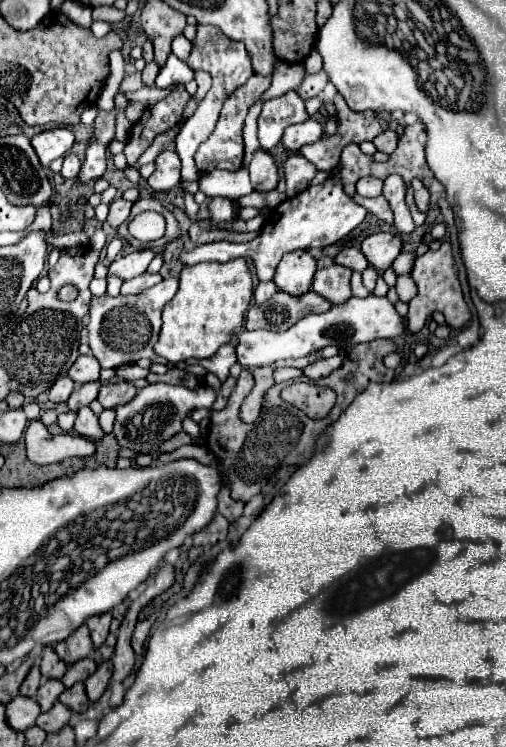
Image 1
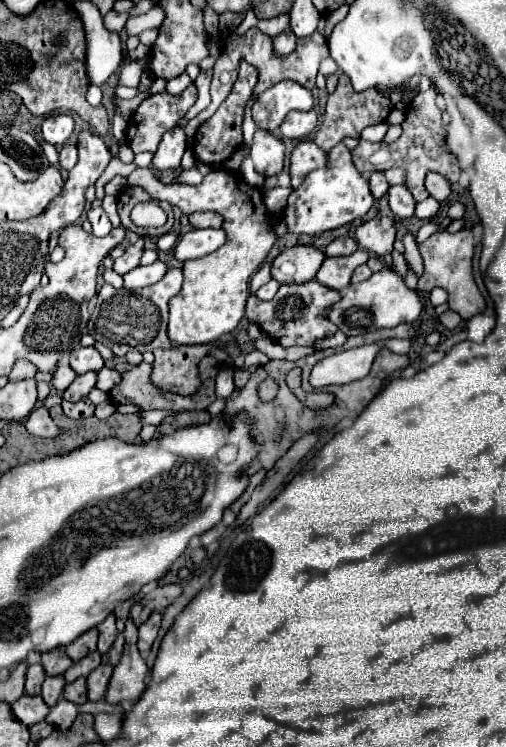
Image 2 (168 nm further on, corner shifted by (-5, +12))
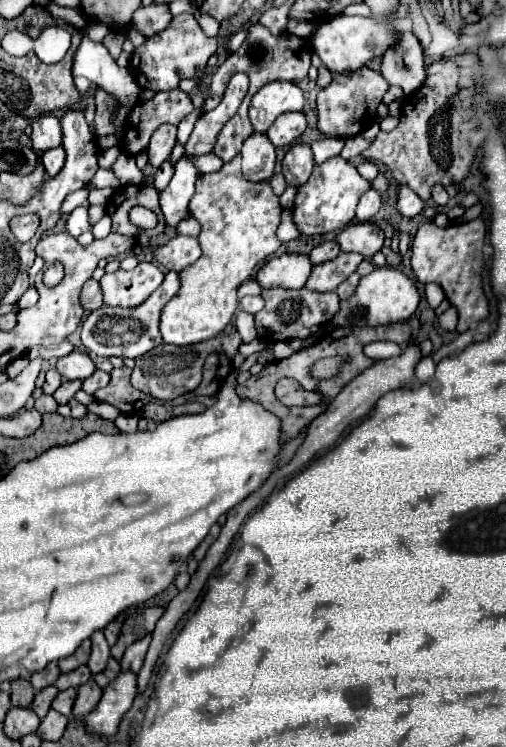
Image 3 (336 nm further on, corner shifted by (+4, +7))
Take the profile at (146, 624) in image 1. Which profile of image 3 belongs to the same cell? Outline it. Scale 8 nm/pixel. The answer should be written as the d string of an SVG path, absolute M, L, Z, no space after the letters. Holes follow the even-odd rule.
M146 635L146 637L134 641L126 649L126 653L122 657L122 663L120 663L122 665L122 671L128 671L128 669L134 671L134 673L140 671L140 667L144 663L144 657L146 657L146 651L148 651L148 645L150 645L150 639L152 639L152 635Z

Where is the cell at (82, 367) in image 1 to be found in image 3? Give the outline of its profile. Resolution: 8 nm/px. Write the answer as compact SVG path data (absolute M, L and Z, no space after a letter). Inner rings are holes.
M72 351L70 355L60 357L56 369L66 379L86 379L96 371L92 359L82 351Z

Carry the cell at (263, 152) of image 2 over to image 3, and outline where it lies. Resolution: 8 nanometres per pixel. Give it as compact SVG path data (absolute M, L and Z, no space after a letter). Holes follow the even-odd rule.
M252 133L242 145L242 173L248 181L266 181L274 173L276 151L262 133Z

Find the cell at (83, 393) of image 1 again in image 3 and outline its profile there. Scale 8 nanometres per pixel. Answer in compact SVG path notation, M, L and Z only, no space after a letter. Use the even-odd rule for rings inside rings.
M66 379L66 381L60 385L60 389L56 389L54 399L58 401L58 405L66 405L66 403L74 397L74 393L80 391L80 389L82 389L82 381L80 381L80 379L74 379L74 381Z

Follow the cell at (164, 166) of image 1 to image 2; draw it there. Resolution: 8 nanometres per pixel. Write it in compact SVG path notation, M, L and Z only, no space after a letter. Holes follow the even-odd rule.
M175 126L173 130L165 132L161 138L161 144L155 152L153 164L159 170L179 170L181 166L181 156L185 152L185 130L181 126Z

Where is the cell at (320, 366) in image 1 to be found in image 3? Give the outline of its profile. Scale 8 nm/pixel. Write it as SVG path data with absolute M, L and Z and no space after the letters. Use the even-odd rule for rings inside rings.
M230 333L226 337L218 335L214 339L206 339L206 341L200 341L200 343L194 343L194 345L186 345L186 347L162 343L162 345L158 345L158 349L152 349L150 353L136 359L136 367L132 371L132 385L138 391L148 393L148 395L152 395L154 399L160 399L160 401L178 399L182 395L192 393L200 385L202 365L204 365L206 357L210 353L224 353L230 359L234 359L240 343L242 343L242 339L240 339L238 333Z

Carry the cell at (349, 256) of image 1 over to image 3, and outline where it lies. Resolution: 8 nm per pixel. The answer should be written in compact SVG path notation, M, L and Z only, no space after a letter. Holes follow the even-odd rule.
M326 241L326 243L320 243L318 247L314 247L308 257L310 257L312 265L318 265L318 263L324 263L324 261L336 259L338 255L340 255L340 245L336 241Z

